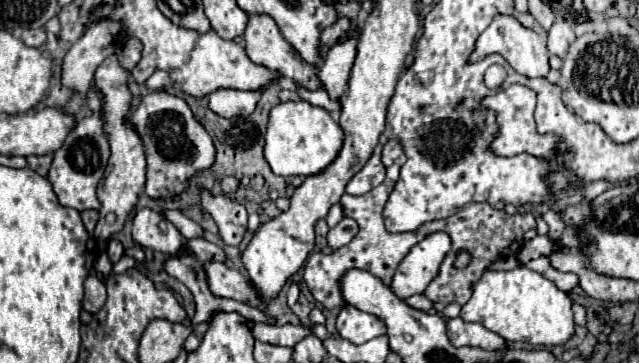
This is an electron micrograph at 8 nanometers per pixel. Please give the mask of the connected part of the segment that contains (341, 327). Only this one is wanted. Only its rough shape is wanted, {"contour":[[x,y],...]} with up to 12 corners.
{"contour":[[350,304],[340,308],[336,328],[342,338],[364,344],[386,334],[378,316]]}

